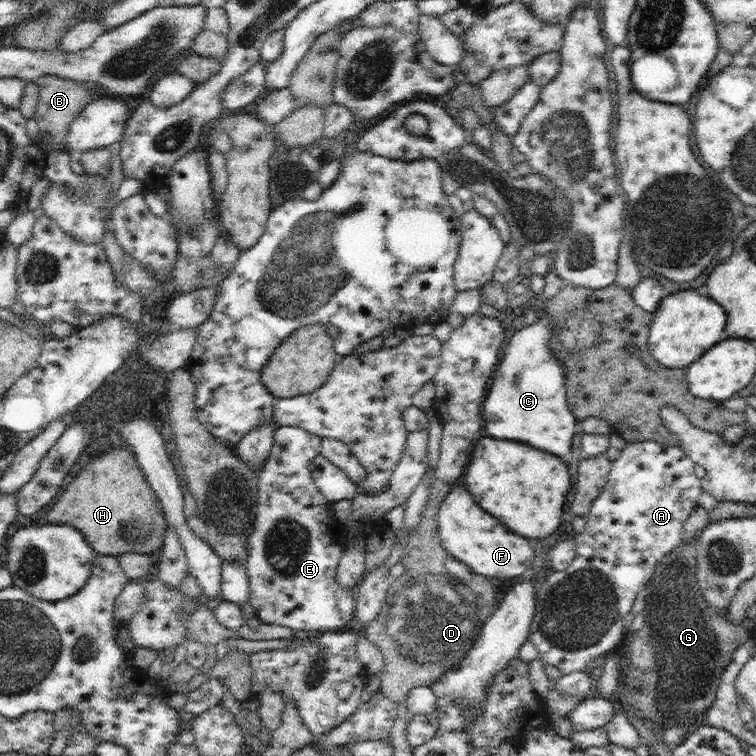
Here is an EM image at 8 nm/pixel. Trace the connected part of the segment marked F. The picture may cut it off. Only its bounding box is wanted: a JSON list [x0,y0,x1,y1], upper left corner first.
[437,486,534,578]

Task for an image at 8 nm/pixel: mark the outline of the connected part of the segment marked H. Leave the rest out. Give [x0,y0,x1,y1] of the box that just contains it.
[48,450,167,555]

